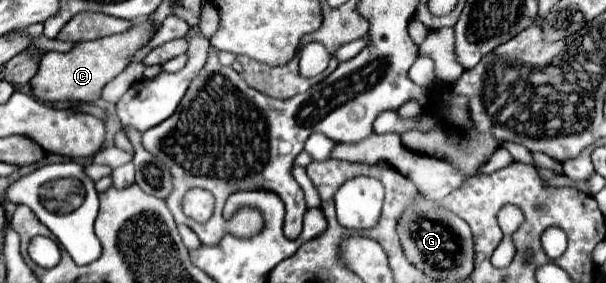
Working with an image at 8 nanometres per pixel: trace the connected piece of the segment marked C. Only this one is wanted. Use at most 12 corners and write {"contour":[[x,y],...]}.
{"contour":[[125,33],[49,51],[31,79],[47,103],[93,103],[153,37]]}

